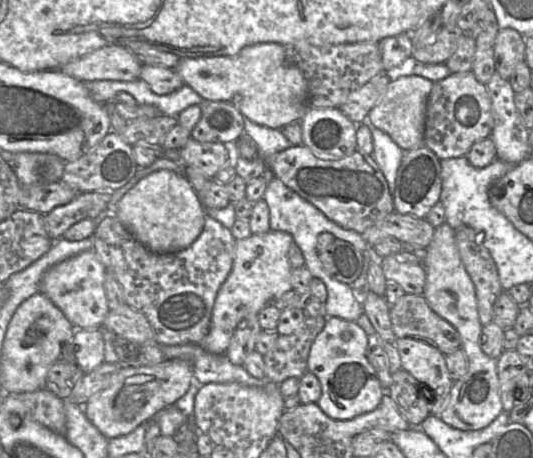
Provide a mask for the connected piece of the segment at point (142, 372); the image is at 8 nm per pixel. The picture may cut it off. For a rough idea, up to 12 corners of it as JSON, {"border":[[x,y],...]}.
{"border":[[183,359],[123,365],[84,404],[107,439],[156,418],[184,396]]}

